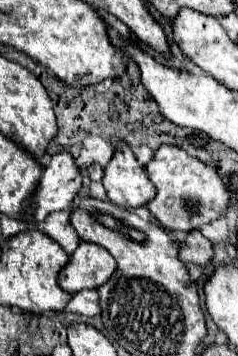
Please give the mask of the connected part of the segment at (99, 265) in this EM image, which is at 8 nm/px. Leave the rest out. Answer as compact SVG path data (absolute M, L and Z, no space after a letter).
M80 243L72 259L58 273L58 285L66 293L96 289L104 285L116 271L116 259L96 243Z

